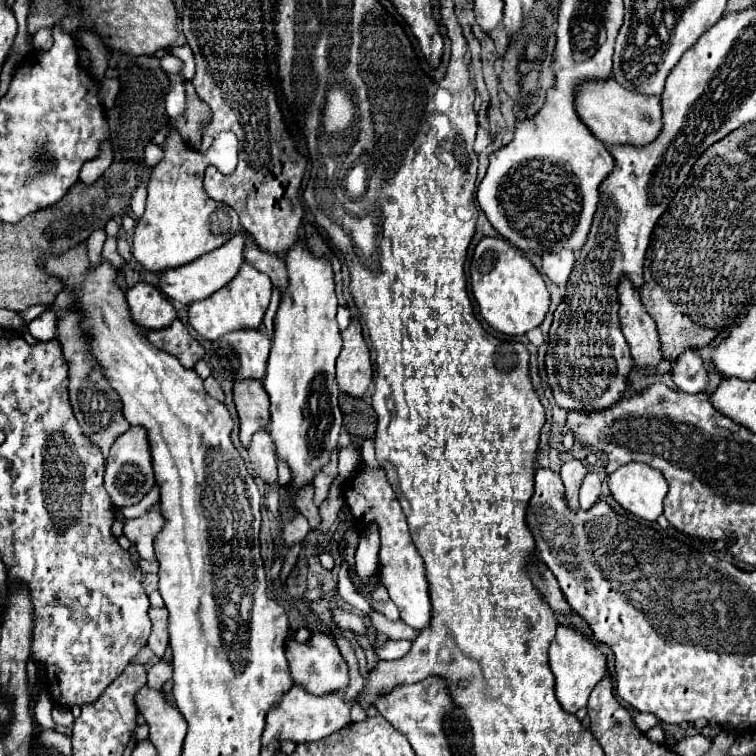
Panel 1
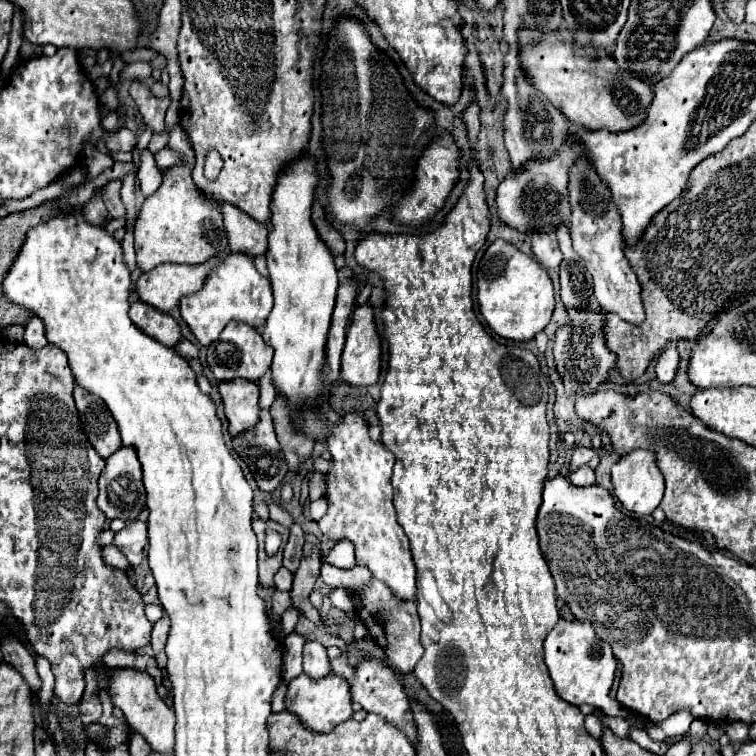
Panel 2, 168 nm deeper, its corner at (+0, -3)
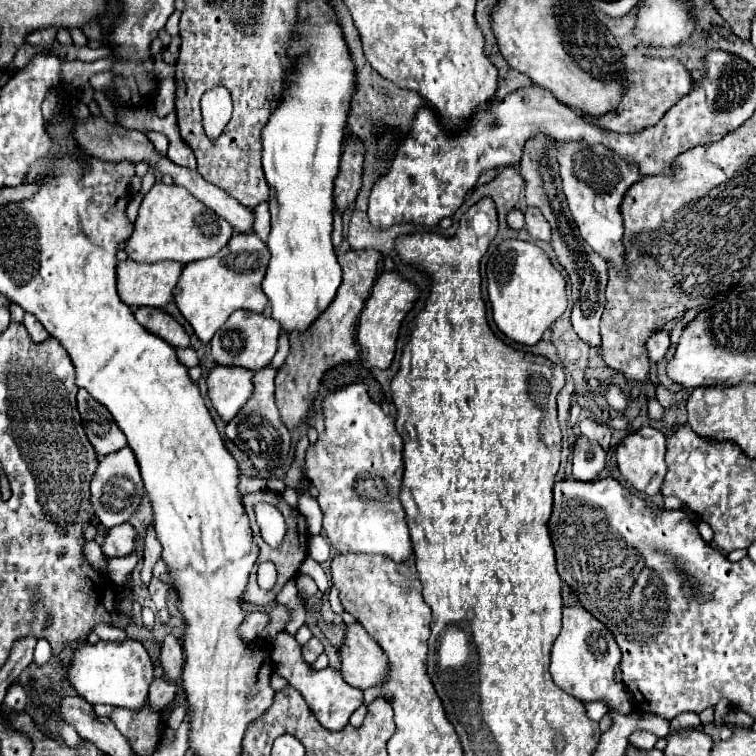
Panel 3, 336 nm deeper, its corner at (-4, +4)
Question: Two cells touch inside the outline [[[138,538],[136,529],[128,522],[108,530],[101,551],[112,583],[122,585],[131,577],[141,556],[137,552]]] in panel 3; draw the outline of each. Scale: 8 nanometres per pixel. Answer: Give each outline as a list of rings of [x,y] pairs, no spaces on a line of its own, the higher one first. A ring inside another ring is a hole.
[[[121,523],[108,530],[101,546],[103,556],[123,557],[137,552],[138,533],[130,523]]]
[[[132,552],[130,555],[123,557],[104,556],[104,561],[107,564],[107,574],[110,576],[111,582],[115,584],[123,584],[130,578],[134,571],[141,554]]]

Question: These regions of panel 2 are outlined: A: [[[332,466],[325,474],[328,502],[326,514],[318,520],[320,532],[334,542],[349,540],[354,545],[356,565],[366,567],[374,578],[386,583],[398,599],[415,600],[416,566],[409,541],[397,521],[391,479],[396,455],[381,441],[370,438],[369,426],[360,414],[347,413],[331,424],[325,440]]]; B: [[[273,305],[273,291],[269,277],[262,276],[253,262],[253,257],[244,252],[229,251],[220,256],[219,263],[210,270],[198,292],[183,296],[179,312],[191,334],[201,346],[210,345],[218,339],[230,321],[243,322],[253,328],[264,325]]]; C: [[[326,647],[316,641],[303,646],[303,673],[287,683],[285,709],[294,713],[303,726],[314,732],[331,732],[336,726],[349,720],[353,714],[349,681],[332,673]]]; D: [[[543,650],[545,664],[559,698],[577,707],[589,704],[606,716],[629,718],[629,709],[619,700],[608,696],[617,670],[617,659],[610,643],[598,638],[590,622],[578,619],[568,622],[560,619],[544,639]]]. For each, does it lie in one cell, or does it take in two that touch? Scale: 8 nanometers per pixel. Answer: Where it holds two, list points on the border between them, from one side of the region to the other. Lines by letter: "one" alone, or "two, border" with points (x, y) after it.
A: one
B: one
C: two, border (303, 673), (305, 672), (315, 678), (331, 673)
D: one

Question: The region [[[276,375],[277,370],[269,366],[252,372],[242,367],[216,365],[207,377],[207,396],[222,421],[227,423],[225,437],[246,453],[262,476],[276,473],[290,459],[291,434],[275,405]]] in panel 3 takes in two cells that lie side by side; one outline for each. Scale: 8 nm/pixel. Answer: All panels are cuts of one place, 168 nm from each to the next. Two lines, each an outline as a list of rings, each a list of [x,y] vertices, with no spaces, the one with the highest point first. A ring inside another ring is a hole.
[[[216,365],[207,377],[208,398],[224,423],[230,423],[250,400],[254,372],[235,366]]]
[[[266,366],[265,369],[254,372],[254,391],[248,403],[240,409],[236,417],[226,424],[225,437],[234,443],[238,449],[246,453],[250,462],[259,471],[259,475],[267,476],[276,473],[290,459],[291,434],[283,425],[282,418],[275,405],[274,378],[277,370]]]

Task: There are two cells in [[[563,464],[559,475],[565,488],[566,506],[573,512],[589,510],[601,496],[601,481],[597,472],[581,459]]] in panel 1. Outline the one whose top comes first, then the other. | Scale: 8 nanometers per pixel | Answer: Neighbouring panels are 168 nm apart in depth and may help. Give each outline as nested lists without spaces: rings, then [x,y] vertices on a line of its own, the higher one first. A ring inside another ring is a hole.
[[[572,459],[563,463],[559,475],[565,488],[565,502],[570,511],[577,512],[579,507],[579,494],[583,477],[589,473],[591,467],[587,465],[585,460]]]
[[[590,469],[589,473],[583,477],[580,494],[579,507],[581,511],[589,510],[594,504],[597,504],[601,496],[601,481],[595,470]]]

